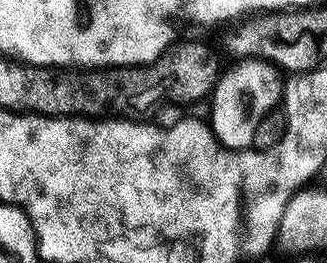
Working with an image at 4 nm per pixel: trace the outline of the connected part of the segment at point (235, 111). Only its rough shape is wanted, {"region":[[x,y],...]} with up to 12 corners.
{"region":[[265,59],[219,76],[208,124],[226,151],[246,151],[283,100]]}

